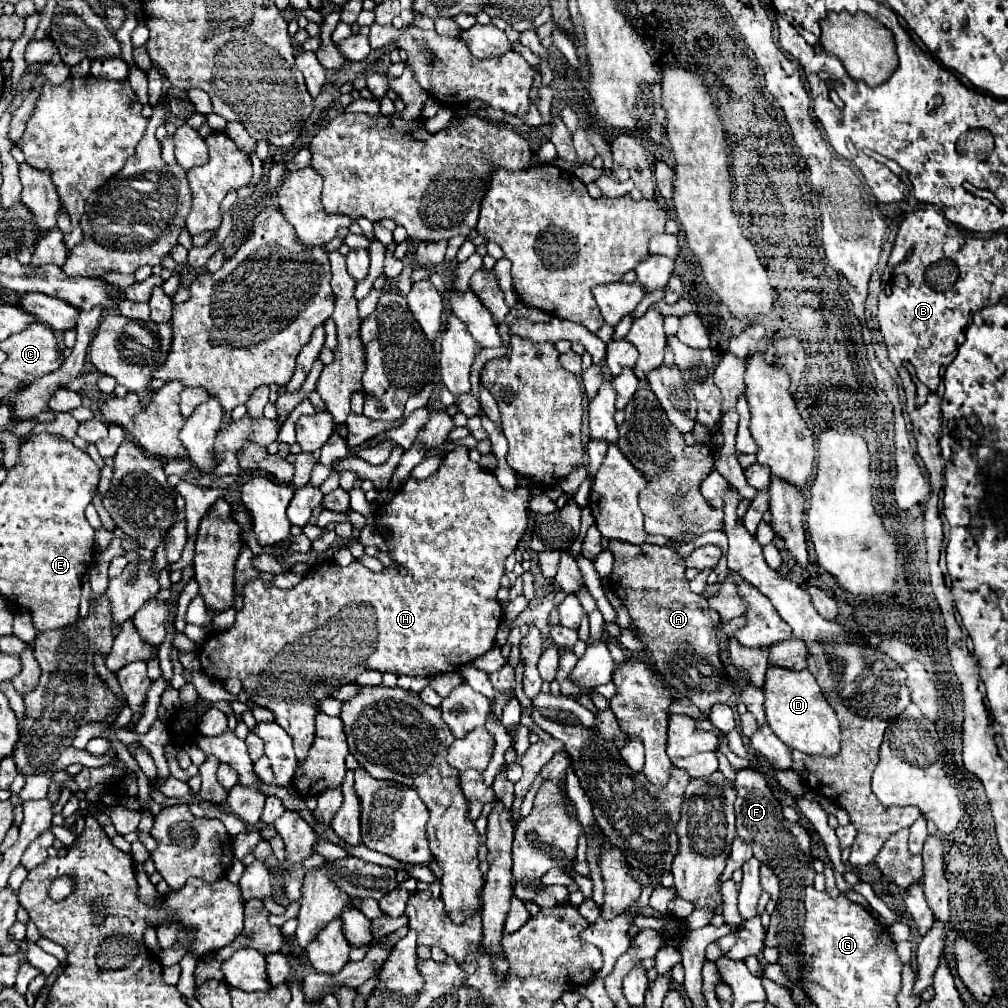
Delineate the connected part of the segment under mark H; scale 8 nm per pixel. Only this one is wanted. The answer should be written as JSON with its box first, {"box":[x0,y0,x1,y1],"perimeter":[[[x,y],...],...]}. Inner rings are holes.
{"box":[200,446,530,760],"perimeter":[[[458,446],[456,450],[452,450],[450,454],[444,456],[440,468],[428,476],[426,480],[416,480],[416,478],[408,478],[404,482],[404,486],[396,492],[394,500],[390,504],[380,506],[376,516],[376,522],[380,528],[386,528],[392,534],[392,540],[386,542],[386,546],[390,548],[390,558],[400,564],[406,566],[408,574],[402,576],[396,568],[386,568],[380,574],[370,572],[366,566],[362,566],[360,562],[352,562],[350,566],[342,568],[336,562],[318,562],[314,564],[308,574],[304,574],[304,580],[290,588],[290,590],[280,590],[276,588],[272,582],[264,582],[264,580],[252,580],[244,586],[244,608],[236,614],[236,622],[230,630],[224,630],[220,634],[212,634],[206,644],[200,648],[200,664],[202,664],[202,672],[206,672],[208,676],[216,678],[216,680],[226,680],[226,678],[240,678],[244,688],[250,688],[250,700],[258,706],[270,708],[276,716],[276,722],[288,732],[288,736],[294,740],[294,750],[296,750],[296,758],[304,760],[312,742],[314,742],[314,716],[318,714],[318,702],[328,698],[336,688],[350,684],[356,680],[358,674],[366,672],[366,670],[378,670],[378,672],[392,672],[396,676],[436,676],[442,672],[456,672],[462,664],[470,664],[472,660],[476,660],[478,656],[486,654],[492,646],[494,646],[494,638],[496,638],[496,630],[500,626],[502,620],[502,606],[496,600],[496,592],[500,588],[500,578],[504,574],[504,562],[506,558],[514,552],[514,548],[518,546],[522,534],[528,528],[528,500],[530,500],[530,488],[528,486],[516,486],[514,490],[504,490],[496,476],[492,476],[494,472],[486,472],[484,468],[480,468],[476,462],[470,460],[468,456],[468,448]]]}

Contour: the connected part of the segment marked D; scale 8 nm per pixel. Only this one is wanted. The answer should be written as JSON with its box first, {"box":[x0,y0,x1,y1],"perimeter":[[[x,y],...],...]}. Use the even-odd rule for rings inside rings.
{"box":[764,666,840,756],"perimeter":[[[770,666],[766,672],[764,684],[766,696],[766,722],[772,732],[792,750],[810,754],[810,756],[836,756],[840,750],[840,724],[820,692],[816,678],[808,670],[784,670]]]}

